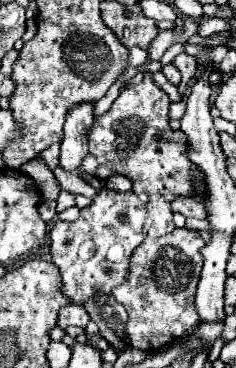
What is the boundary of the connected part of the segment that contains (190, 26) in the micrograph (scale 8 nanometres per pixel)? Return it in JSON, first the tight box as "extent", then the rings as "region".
{"extent":[176,18,198,43],"region":[[[186,18],[183,22],[184,32],[176,40],[176,43],[185,43],[189,38],[195,34],[198,34],[198,23],[194,19]]]}

